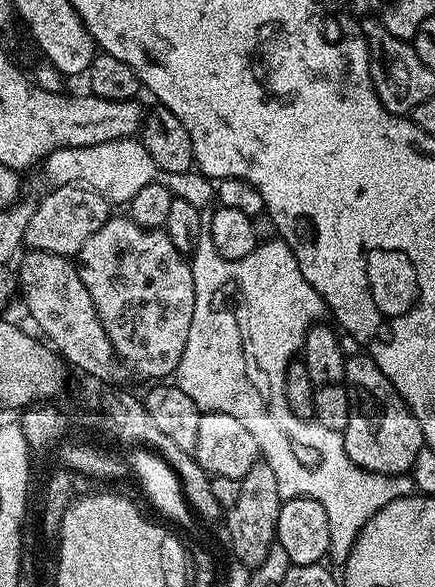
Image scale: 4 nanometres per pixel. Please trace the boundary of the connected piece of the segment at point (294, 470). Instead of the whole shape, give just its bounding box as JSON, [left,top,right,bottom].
[173,233,416,565]

